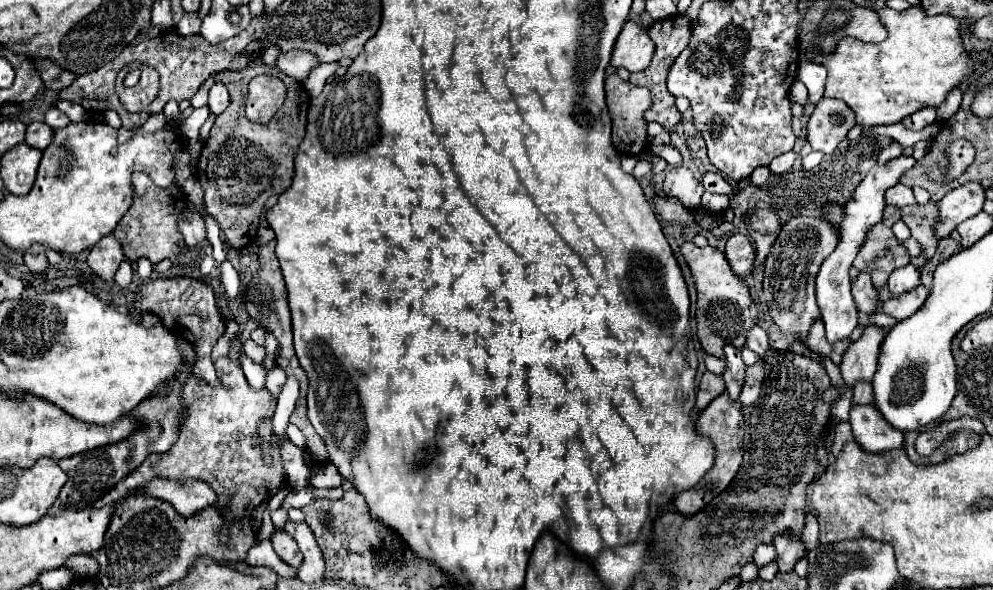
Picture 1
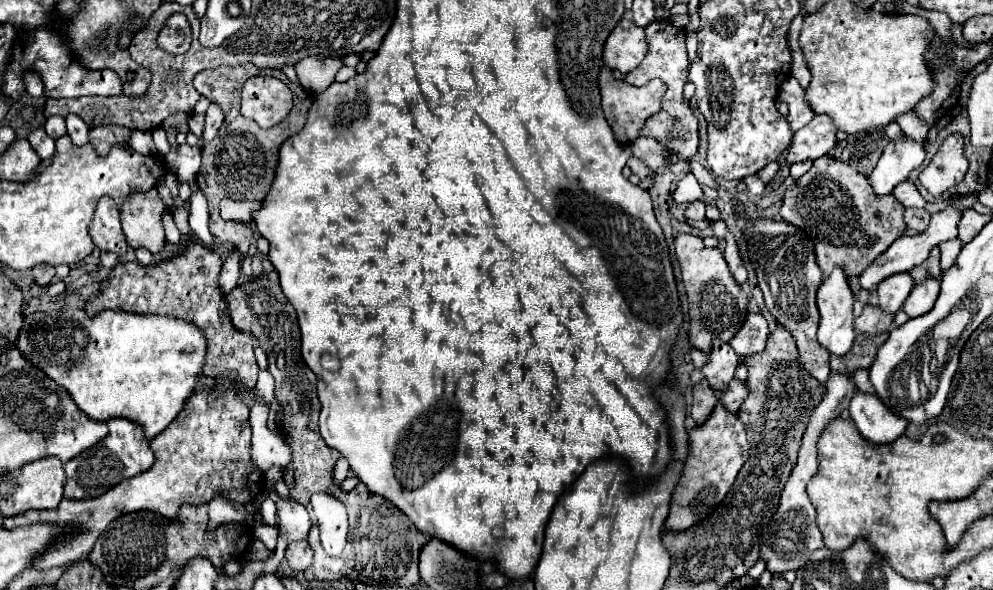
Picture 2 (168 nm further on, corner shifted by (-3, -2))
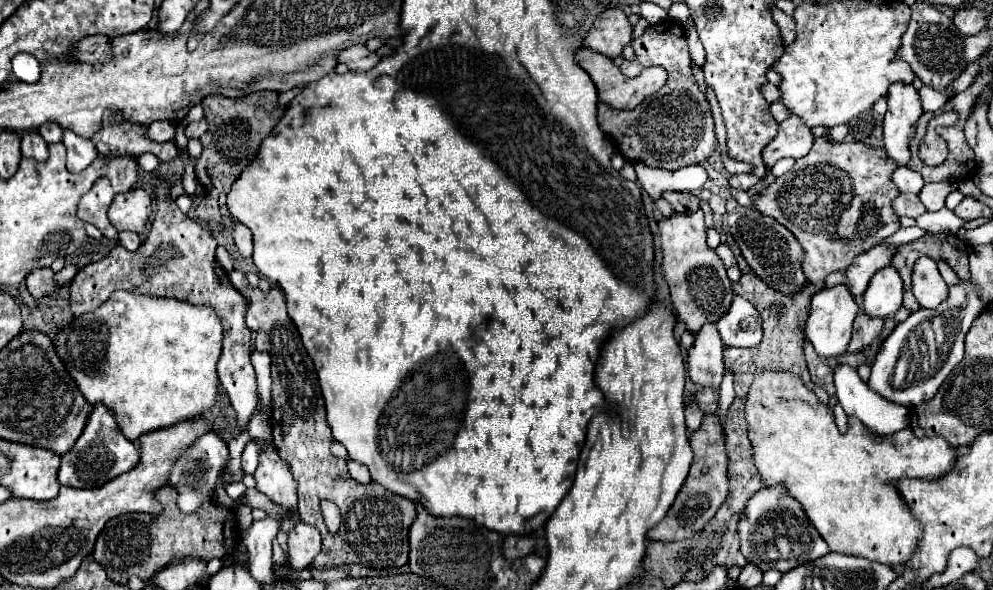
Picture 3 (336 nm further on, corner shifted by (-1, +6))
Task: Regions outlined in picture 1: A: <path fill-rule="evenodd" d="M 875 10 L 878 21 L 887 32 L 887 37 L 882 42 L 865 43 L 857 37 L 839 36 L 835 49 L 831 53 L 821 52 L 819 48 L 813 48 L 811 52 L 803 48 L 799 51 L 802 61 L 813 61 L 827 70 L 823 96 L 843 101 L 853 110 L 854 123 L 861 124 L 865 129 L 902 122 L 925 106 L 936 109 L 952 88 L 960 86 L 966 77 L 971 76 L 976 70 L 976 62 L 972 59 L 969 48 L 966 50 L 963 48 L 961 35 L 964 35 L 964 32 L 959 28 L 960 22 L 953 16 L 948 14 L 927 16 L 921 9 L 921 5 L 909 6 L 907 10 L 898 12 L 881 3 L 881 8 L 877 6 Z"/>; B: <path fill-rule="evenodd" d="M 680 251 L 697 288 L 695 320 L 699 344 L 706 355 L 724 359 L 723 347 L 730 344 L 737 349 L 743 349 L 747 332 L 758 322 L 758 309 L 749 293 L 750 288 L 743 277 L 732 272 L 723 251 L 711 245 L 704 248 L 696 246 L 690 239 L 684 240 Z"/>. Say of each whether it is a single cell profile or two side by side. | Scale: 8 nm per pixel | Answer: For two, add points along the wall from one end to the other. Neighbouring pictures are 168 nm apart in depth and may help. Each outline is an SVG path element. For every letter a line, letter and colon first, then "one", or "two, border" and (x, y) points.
A: one
B: one

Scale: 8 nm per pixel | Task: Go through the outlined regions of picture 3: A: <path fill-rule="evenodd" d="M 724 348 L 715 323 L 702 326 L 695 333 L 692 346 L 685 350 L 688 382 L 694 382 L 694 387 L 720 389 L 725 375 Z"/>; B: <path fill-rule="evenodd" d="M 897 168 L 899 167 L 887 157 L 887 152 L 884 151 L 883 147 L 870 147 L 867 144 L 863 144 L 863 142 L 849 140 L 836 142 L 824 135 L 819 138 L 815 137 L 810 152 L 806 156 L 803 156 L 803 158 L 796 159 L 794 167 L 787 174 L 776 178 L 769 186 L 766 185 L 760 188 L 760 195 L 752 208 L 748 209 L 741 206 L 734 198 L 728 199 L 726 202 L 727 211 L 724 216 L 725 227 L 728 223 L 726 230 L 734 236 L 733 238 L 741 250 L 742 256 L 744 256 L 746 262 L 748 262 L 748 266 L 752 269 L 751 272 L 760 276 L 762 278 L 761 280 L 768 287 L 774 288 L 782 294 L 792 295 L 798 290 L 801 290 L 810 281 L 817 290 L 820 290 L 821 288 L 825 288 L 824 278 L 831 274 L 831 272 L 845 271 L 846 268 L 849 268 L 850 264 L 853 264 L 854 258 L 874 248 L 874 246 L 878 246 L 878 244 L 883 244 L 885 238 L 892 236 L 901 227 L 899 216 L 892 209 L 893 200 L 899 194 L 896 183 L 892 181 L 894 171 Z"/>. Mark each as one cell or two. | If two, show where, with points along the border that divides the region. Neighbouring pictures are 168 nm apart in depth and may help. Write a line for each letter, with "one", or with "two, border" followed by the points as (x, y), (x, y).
A: one
B: two, border (753, 207), (781, 223), (794, 236), (803, 252), (800, 266), (808, 281)

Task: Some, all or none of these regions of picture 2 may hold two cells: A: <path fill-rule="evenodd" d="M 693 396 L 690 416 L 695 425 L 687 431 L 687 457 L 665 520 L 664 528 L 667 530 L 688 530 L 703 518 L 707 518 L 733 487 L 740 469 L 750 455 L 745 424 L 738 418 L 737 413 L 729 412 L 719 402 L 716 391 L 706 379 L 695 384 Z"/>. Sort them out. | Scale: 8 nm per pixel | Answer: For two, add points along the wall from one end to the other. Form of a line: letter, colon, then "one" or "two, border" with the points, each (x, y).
A: two, border (718, 401), (706, 419), (695, 425)

